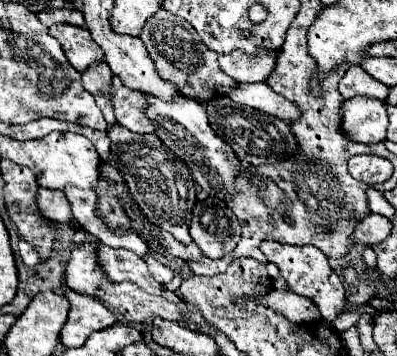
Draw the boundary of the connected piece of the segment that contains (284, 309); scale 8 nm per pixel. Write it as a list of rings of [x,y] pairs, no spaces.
[[[270,291],[262,297],[256,297],[258,305],[264,305],[280,315],[284,315],[290,323],[318,323],[322,317],[318,309],[304,297],[294,295],[294,291]]]

